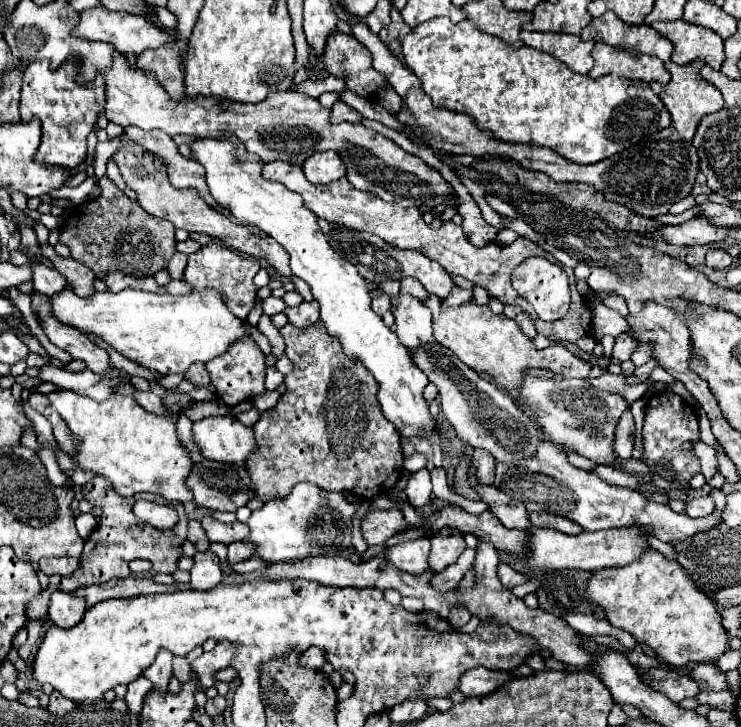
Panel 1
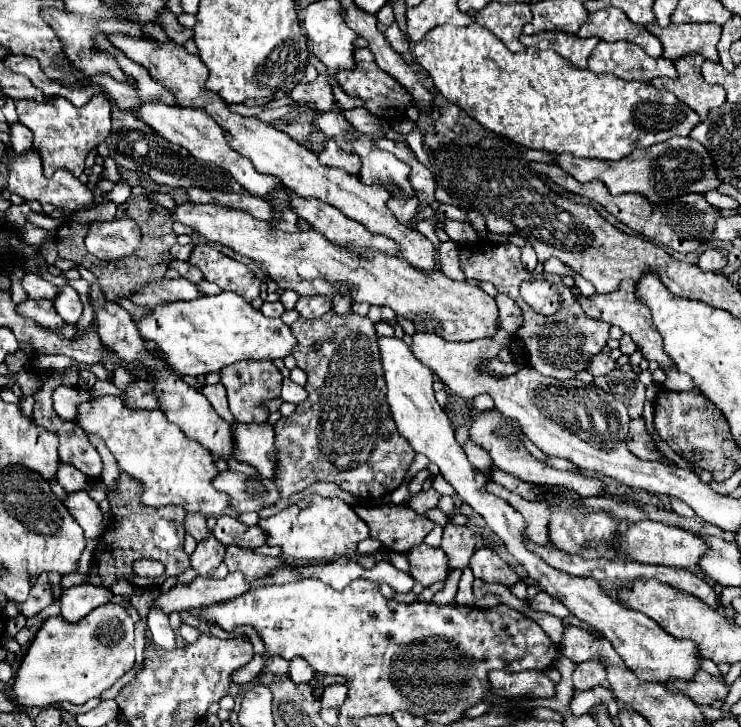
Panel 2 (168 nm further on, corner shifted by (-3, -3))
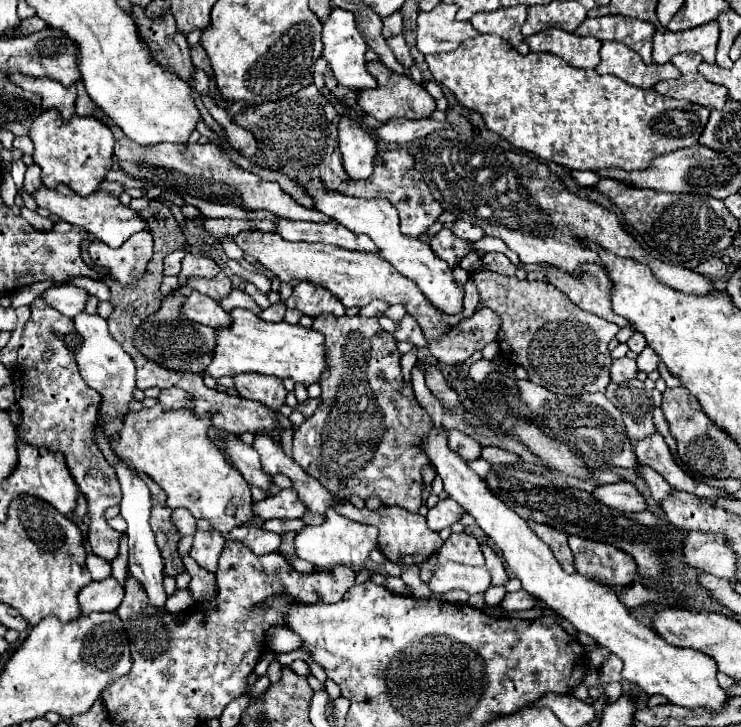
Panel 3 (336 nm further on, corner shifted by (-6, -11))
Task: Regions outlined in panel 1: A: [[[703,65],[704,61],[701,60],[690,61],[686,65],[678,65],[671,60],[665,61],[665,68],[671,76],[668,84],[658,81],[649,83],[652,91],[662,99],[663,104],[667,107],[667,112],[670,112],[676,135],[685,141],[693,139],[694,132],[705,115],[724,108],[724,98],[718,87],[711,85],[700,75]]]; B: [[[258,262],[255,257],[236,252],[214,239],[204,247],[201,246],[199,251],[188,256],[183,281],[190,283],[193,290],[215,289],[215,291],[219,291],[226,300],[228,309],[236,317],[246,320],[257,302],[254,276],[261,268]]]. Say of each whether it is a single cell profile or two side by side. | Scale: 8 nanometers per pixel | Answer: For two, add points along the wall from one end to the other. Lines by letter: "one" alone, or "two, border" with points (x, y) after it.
A: one
B: one

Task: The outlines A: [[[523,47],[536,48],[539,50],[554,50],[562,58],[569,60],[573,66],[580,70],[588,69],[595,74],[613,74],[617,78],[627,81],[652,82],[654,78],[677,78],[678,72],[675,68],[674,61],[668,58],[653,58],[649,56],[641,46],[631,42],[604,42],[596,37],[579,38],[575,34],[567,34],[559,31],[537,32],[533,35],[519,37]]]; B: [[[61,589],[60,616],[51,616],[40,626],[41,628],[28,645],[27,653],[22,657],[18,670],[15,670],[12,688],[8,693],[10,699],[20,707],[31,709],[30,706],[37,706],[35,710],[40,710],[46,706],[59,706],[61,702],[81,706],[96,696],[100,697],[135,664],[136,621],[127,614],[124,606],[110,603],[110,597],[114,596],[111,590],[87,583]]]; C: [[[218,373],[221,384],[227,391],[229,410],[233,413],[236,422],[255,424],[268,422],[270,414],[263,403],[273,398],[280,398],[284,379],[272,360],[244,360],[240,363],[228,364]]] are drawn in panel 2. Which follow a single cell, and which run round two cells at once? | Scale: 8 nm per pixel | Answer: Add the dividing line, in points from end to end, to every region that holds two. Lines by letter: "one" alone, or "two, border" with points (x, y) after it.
A: two, border (599, 40), (588, 57), (588, 68)
B: two, border (109, 603), (95, 607), (82, 619), (74, 623), (63, 619), (60, 614)
C: one

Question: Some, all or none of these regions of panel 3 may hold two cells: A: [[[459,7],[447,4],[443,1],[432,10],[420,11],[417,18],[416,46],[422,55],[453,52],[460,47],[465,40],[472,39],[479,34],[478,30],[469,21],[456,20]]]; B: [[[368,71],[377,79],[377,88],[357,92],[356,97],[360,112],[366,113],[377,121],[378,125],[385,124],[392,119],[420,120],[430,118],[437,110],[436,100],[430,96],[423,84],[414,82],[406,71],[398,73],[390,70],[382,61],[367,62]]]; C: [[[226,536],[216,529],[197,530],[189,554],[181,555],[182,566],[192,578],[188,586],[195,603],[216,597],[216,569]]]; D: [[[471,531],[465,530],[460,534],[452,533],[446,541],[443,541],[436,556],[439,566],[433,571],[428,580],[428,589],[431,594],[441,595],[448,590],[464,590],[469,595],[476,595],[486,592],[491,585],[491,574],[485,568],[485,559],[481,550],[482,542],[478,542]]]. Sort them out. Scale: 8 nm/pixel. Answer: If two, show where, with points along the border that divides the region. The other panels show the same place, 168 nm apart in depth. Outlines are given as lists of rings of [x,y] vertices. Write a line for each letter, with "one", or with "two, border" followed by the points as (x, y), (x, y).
A: one
B: one
C: two, border (188, 554), (206, 570), (214, 573)
D: two, border (439, 565), (453, 561), (466, 565), (484, 566)

